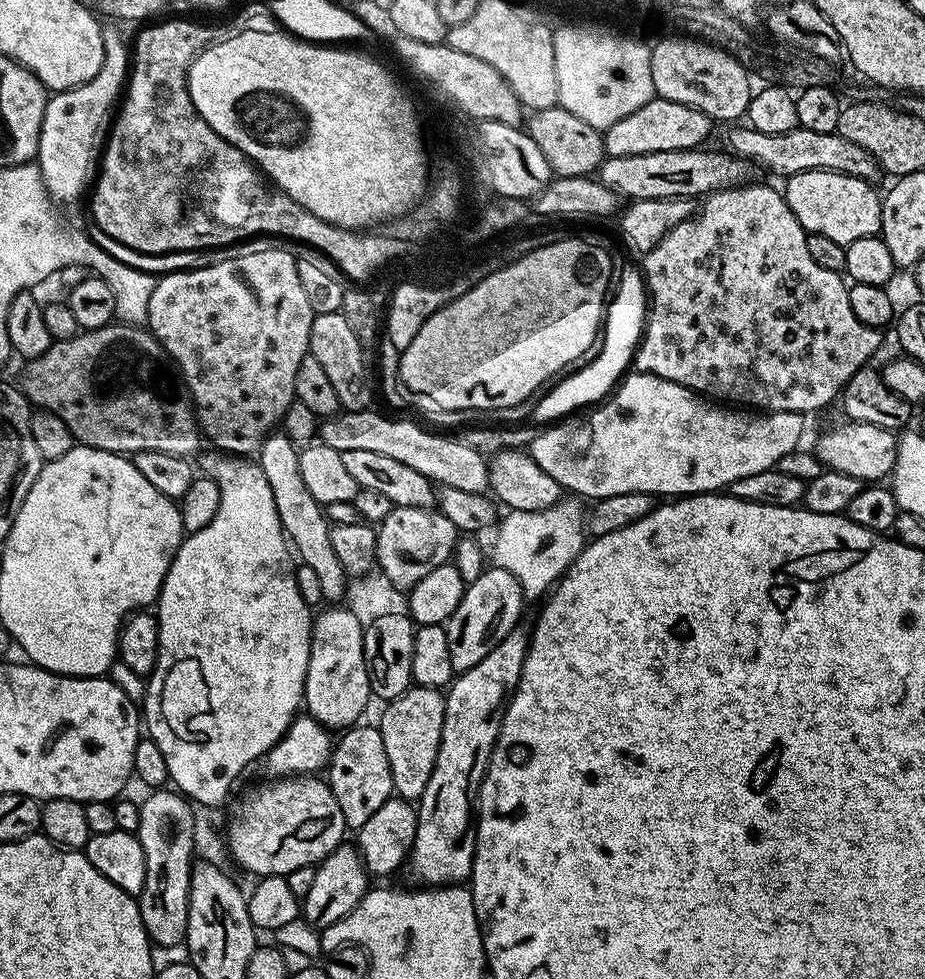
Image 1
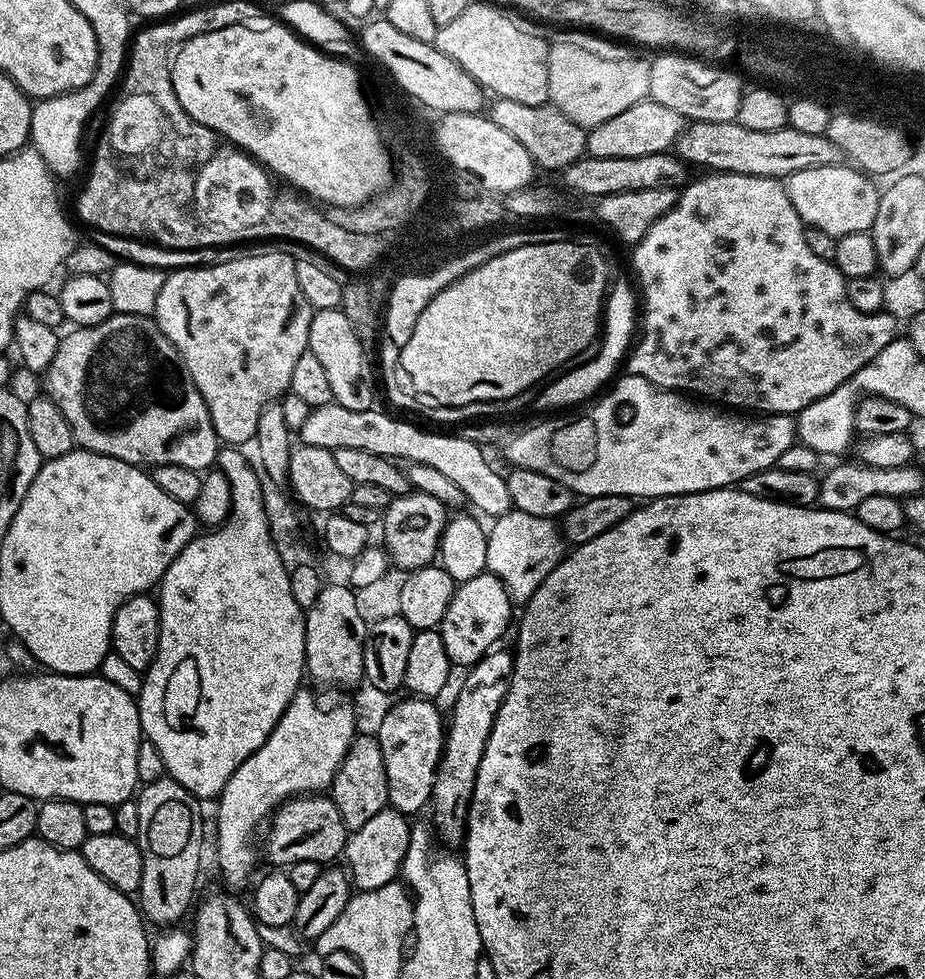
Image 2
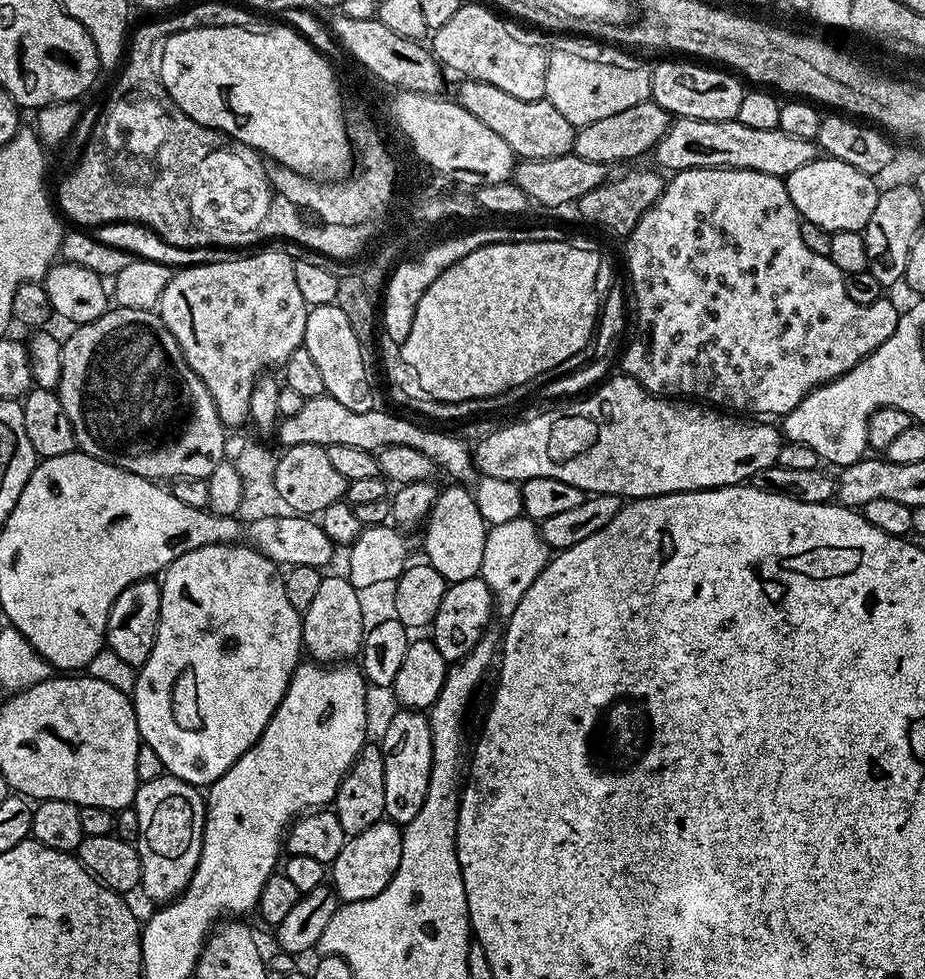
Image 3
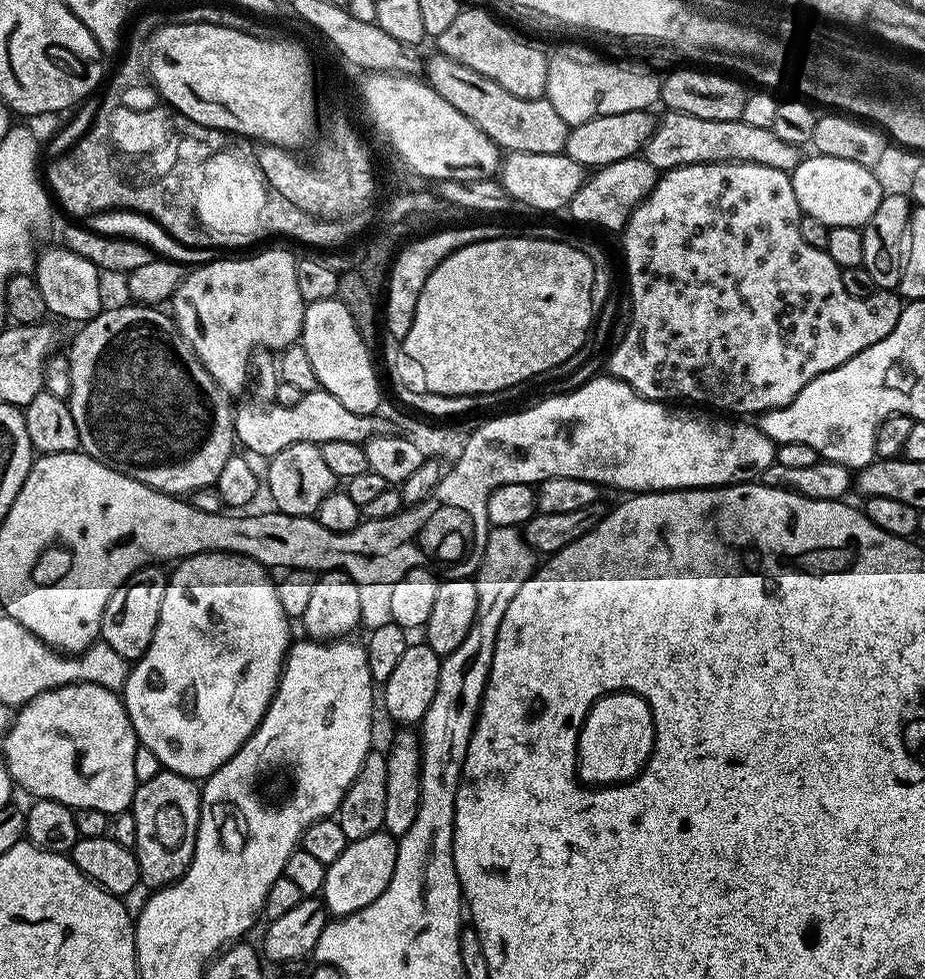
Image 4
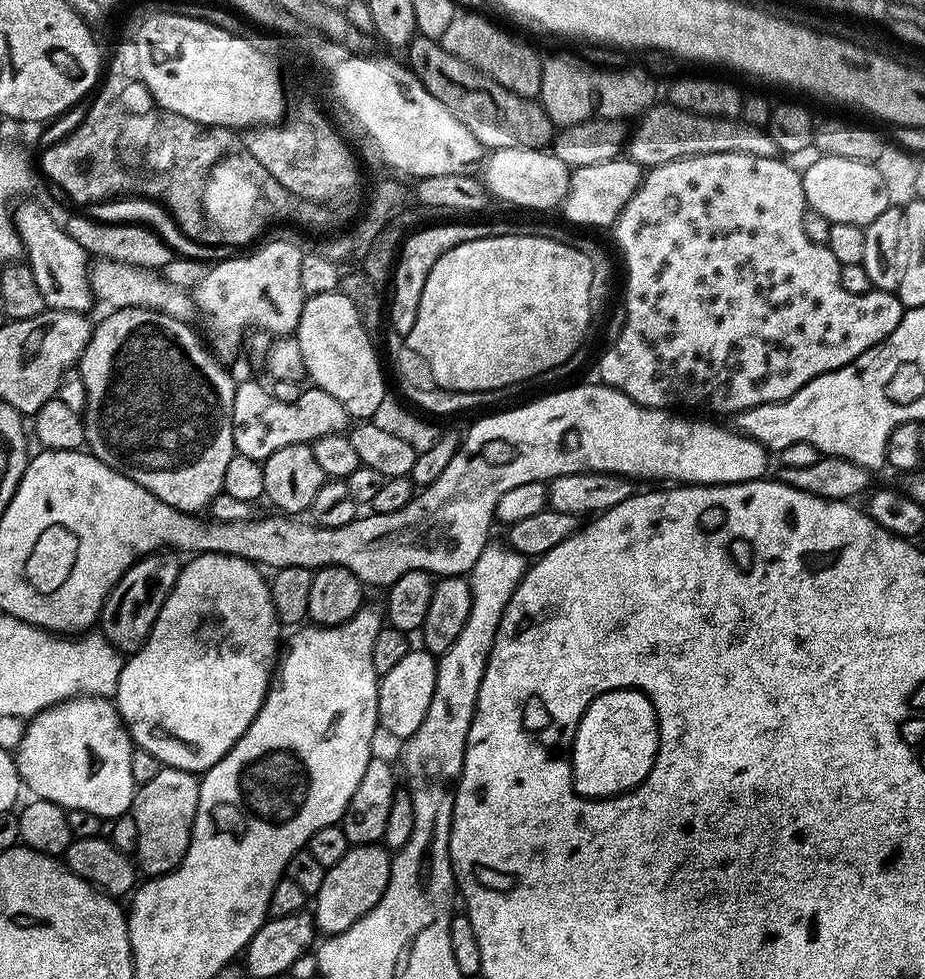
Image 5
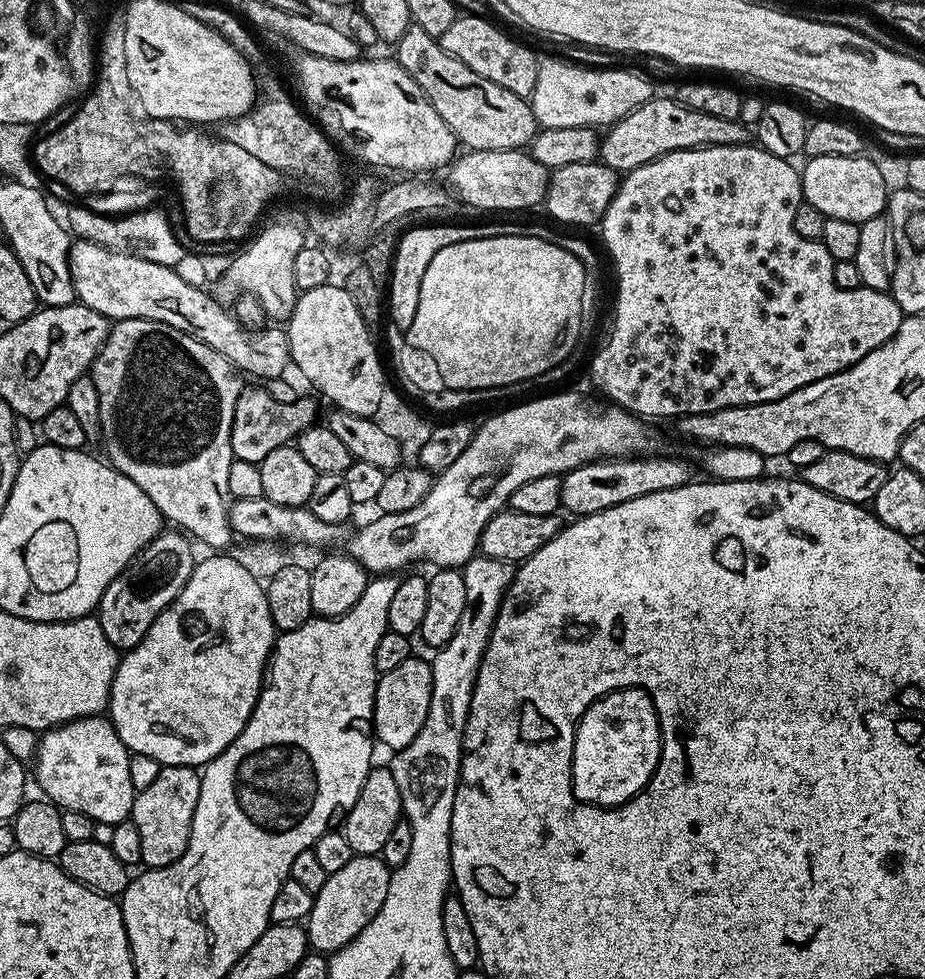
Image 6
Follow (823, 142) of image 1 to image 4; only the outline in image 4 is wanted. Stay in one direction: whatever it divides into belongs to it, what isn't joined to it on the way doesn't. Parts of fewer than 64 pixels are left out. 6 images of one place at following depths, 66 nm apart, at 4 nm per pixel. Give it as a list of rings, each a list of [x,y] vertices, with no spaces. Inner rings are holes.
[[[665,111],[664,117],[655,121],[650,138],[643,146],[642,155],[650,166],[661,173],[669,172],[672,168],[681,168],[691,164],[757,164],[758,166],[774,166],[774,170],[782,170],[791,174],[800,164],[802,152],[799,147],[790,142],[782,142],[772,132],[771,128],[750,126],[745,120],[715,120],[714,118],[694,118],[694,114]]]

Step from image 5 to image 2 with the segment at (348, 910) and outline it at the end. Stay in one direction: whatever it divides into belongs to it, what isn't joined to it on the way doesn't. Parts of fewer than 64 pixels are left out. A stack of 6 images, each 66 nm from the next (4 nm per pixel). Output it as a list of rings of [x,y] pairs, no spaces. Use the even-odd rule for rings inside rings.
[[[390,806],[378,810],[378,814],[374,814],[374,818],[369,818],[363,826],[351,829],[342,853],[351,887],[361,892],[369,892],[397,879],[402,862],[406,858],[406,850],[410,846],[411,833],[412,824],[409,817],[394,811]]]

